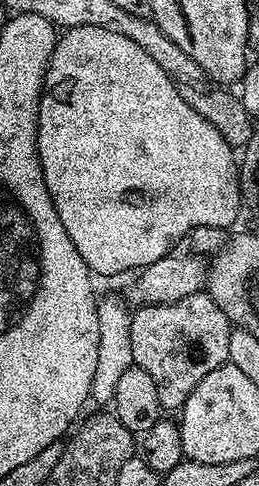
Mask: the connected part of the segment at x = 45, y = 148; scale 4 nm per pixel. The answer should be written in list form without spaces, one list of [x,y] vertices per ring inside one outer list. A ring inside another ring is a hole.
[[[94,25],[67,28],[56,40],[56,51],[48,63],[48,73],[44,77],[44,92],[40,95],[40,112],[36,115],[36,144],[38,157],[44,170],[46,189],[54,201],[54,209],[58,209],[58,217],[62,217],[62,226],[66,233],[70,233],[70,241],[74,241],[74,249],[82,253],[88,270],[100,275],[124,275],[127,271],[139,272],[145,267],[154,265],[163,255],[169,254],[172,247],[183,235],[191,236],[197,227],[228,226],[240,215],[242,196],[238,178],[238,159],[234,156],[234,149],[206,121],[204,115],[199,115],[187,98],[176,99],[181,88],[177,80],[166,74],[162,65],[146,53],[139,45],[134,45],[130,37],[122,37],[122,33],[112,33],[110,29],[98,29]]]

